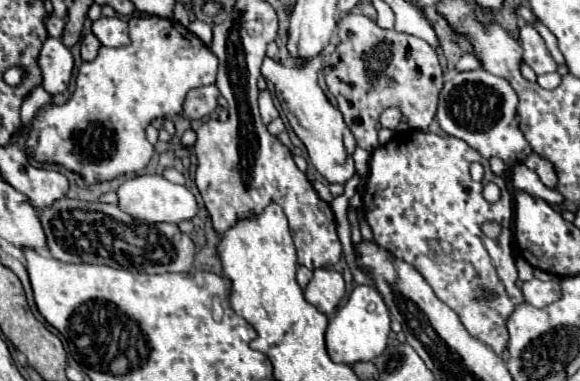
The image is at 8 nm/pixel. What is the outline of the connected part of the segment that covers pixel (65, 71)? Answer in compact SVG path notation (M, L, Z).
M54 37L46 39L38 65L42 69L42 87L48 93L56 95L66 91L74 69L74 57L60 39Z

